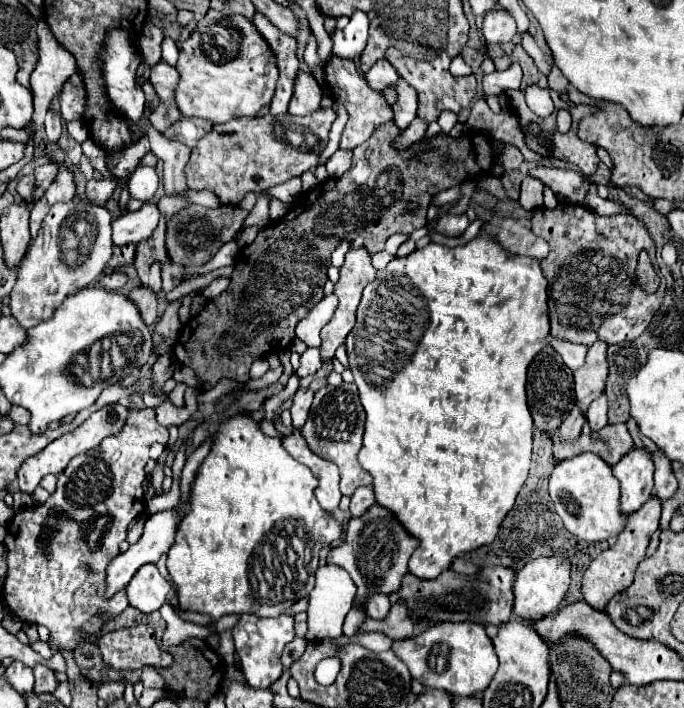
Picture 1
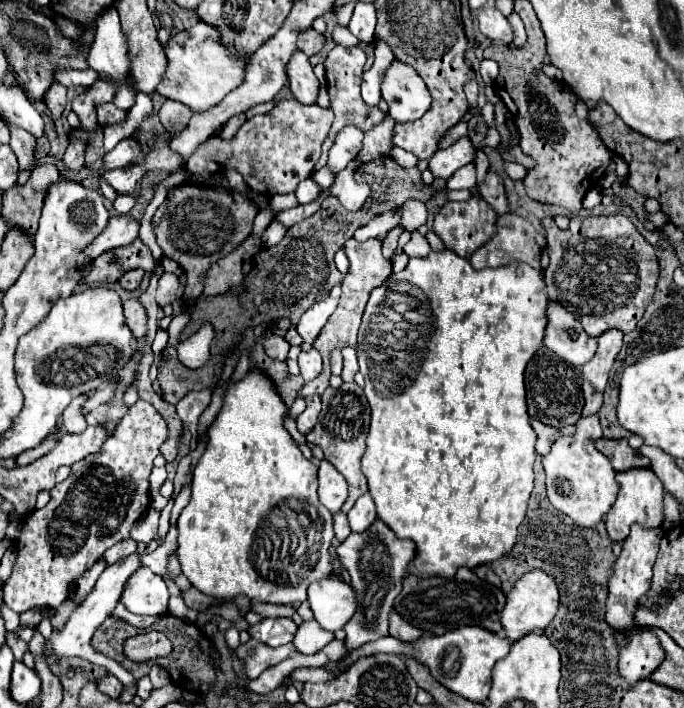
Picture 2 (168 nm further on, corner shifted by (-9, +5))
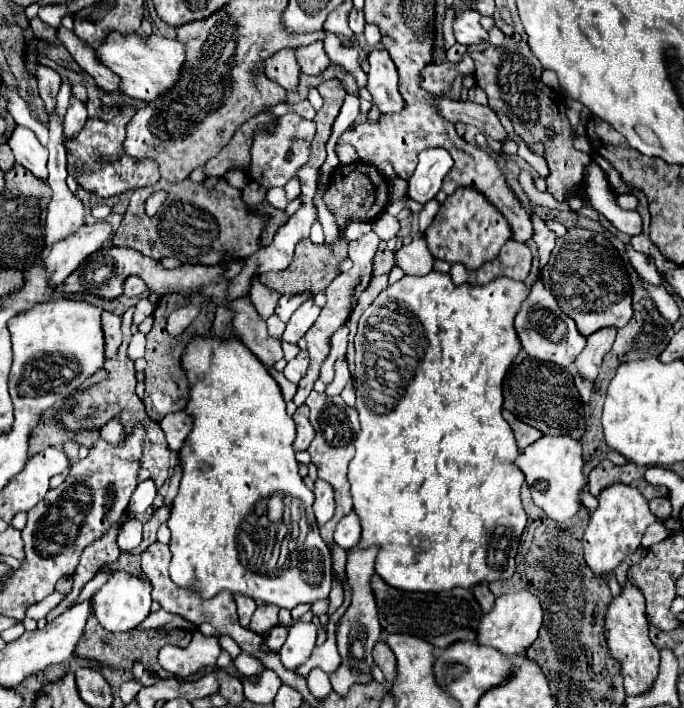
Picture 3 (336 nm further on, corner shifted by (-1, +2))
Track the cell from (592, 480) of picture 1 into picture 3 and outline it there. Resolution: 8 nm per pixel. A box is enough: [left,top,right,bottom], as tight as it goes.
[516,435,588,523]

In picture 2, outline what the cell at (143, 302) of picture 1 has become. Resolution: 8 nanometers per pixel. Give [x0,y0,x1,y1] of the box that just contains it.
[124,298,146,338]

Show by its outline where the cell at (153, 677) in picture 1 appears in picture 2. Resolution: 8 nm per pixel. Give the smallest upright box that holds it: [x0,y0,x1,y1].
[148,666,170,688]

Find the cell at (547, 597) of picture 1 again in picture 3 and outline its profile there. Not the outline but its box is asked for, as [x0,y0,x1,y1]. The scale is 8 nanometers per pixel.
[478,591,542,655]

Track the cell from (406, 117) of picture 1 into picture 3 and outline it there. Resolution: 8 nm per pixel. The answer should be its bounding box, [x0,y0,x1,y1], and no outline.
[368,49,404,113]

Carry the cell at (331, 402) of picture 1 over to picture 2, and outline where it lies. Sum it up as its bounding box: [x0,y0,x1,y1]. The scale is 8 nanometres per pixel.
[306,382,370,514]

